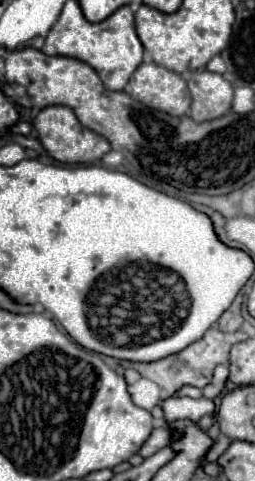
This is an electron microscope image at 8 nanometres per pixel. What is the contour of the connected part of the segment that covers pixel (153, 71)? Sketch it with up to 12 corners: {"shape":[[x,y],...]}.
{"shape":[[141,63],[129,81],[131,97],[183,117],[191,95],[185,79]]}

